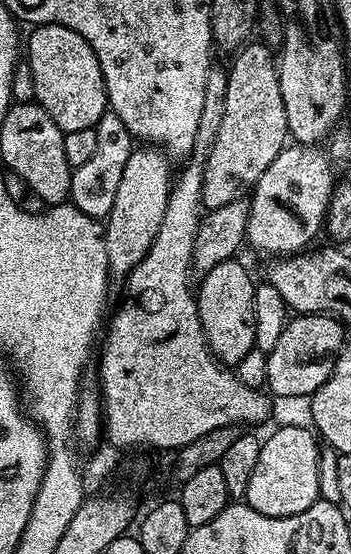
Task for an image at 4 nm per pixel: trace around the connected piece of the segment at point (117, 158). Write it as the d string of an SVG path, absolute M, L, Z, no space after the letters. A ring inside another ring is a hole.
M112 112L100 116L94 126L96 132L96 149L94 155L85 164L73 167L70 175L69 201L84 216L92 216L104 220L112 212L112 204L116 204L116 192L120 189L120 176L124 176L124 164L128 164L128 156L136 148L136 139L124 128L124 120Z

